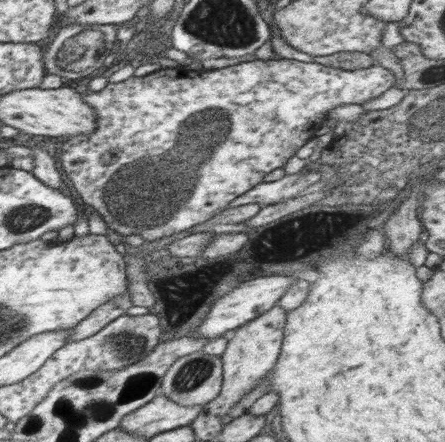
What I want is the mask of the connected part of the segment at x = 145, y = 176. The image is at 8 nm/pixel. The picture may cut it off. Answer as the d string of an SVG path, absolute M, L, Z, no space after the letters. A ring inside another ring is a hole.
M260 58L254 61L240 62L232 65L232 67L216 69L216 71L206 71L206 73L194 73L194 70L188 72L184 65L175 69L162 68L143 77L132 76L122 82L108 82L101 91L88 91L84 94L84 101L95 109L97 127L95 131L88 135L75 135L67 138L62 146L60 165L66 171L66 175L70 178L80 197L88 206L91 205L94 211L98 212L98 215L101 215L110 231L125 236L141 234L147 244L155 239L188 230L221 213L229 207L231 201L245 194L249 189L256 187L256 185L263 183L263 180L271 171L282 168L302 145L314 137L314 133L327 121L331 109L334 109L337 105L362 105L370 101L370 99L374 99L374 97L380 97L384 91L388 91L390 87L395 85L395 81L396 77L392 71L378 64L368 68L360 68L359 70L343 70L317 62L307 63L286 58L281 60ZM178 135L186 135L184 141L192 143L192 145L184 147L182 141L180 141L180 145L176 147Z

